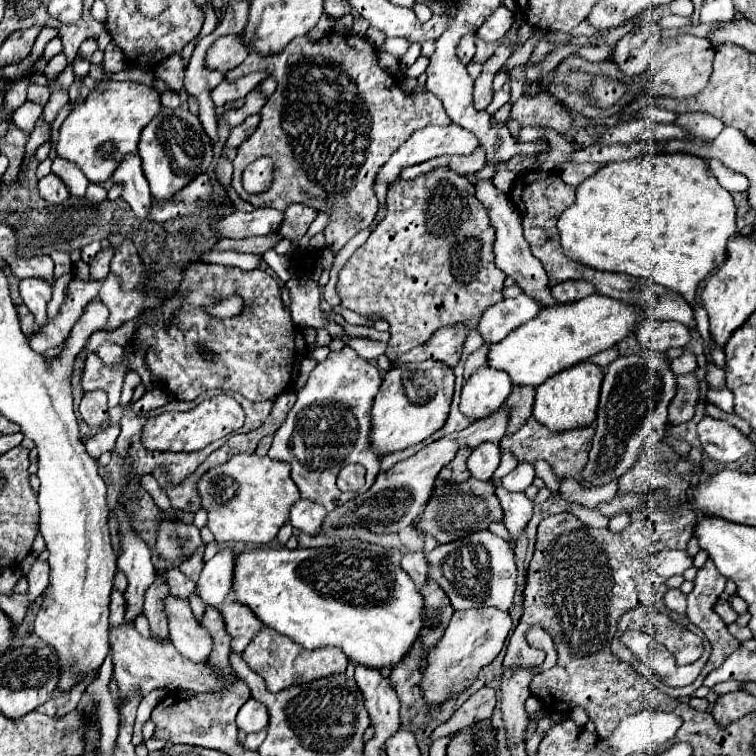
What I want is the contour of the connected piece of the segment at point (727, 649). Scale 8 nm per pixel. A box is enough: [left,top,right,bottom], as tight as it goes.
[672,559,740,698]

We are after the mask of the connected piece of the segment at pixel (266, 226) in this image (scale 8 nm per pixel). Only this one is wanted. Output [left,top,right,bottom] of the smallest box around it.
[218,209,282,239]

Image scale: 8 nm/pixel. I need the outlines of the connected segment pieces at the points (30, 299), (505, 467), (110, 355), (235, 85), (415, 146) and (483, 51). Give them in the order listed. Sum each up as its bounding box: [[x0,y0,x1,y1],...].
[[20,279,52,327],[494,449,518,481],[98,343,124,363],[210,71,268,107],[376,123,480,183],[474,39,498,63]]

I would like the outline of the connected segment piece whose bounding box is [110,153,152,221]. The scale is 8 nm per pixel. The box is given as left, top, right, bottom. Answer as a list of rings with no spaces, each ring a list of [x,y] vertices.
[[[138,153],[126,155],[110,179],[112,183],[122,185],[122,199],[132,207],[136,217],[140,221],[148,221],[148,209],[152,205],[152,195],[150,195],[148,181],[140,167]]]

